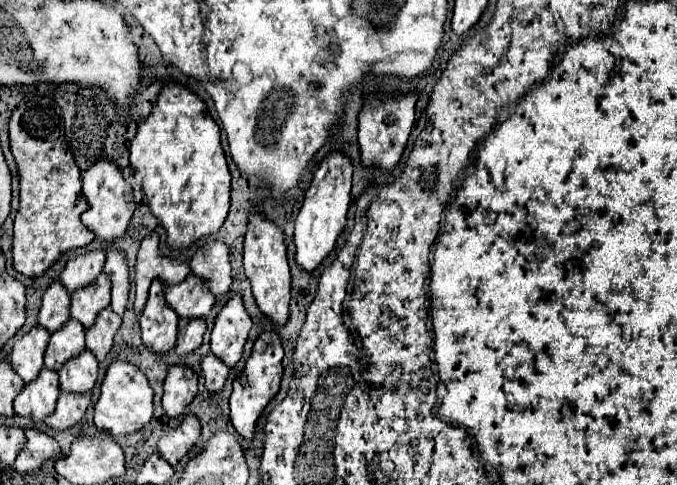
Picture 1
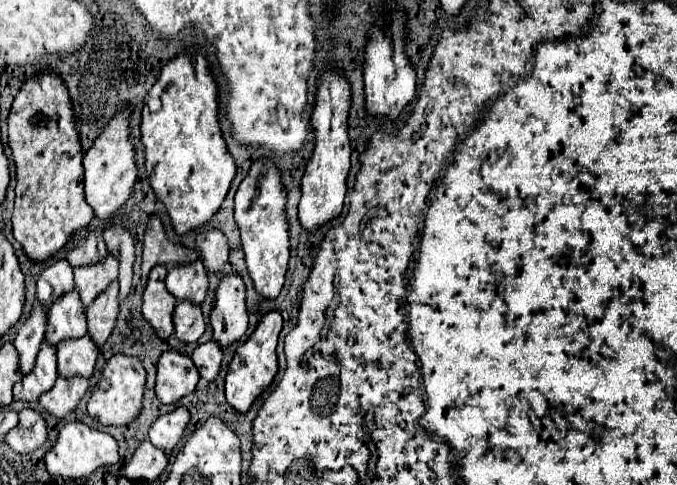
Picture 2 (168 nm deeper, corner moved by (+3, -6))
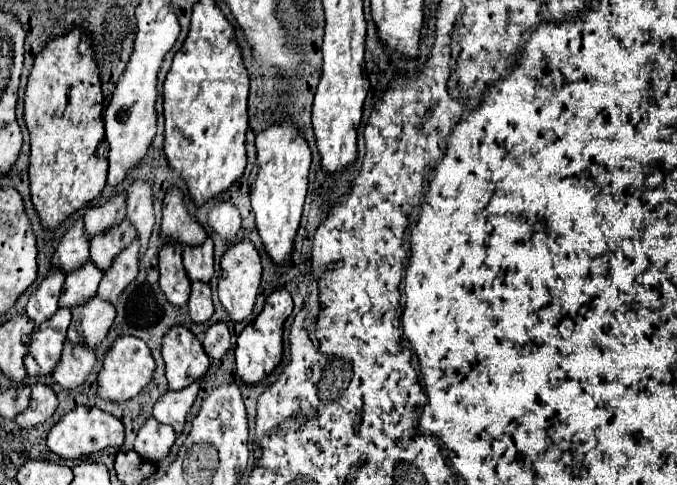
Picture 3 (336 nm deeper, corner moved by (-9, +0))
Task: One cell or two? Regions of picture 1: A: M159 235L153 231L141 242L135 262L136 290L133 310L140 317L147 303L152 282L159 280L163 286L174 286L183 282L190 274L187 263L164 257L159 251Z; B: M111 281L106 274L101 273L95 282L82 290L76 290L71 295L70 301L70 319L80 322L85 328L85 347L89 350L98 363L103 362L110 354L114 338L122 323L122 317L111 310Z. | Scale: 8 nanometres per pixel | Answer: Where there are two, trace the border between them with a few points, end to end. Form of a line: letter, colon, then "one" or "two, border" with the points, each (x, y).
A: one
B: two, border (109, 307), (107, 306), (85, 330)

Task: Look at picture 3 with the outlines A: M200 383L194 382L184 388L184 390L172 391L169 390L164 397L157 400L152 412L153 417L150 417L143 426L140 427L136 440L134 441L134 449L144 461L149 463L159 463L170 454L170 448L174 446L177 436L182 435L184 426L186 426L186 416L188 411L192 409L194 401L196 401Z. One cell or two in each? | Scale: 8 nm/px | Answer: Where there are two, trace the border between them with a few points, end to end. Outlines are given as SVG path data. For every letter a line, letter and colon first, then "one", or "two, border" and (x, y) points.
A: two, border (152, 417), (161, 423), (168, 424), (176, 436)

